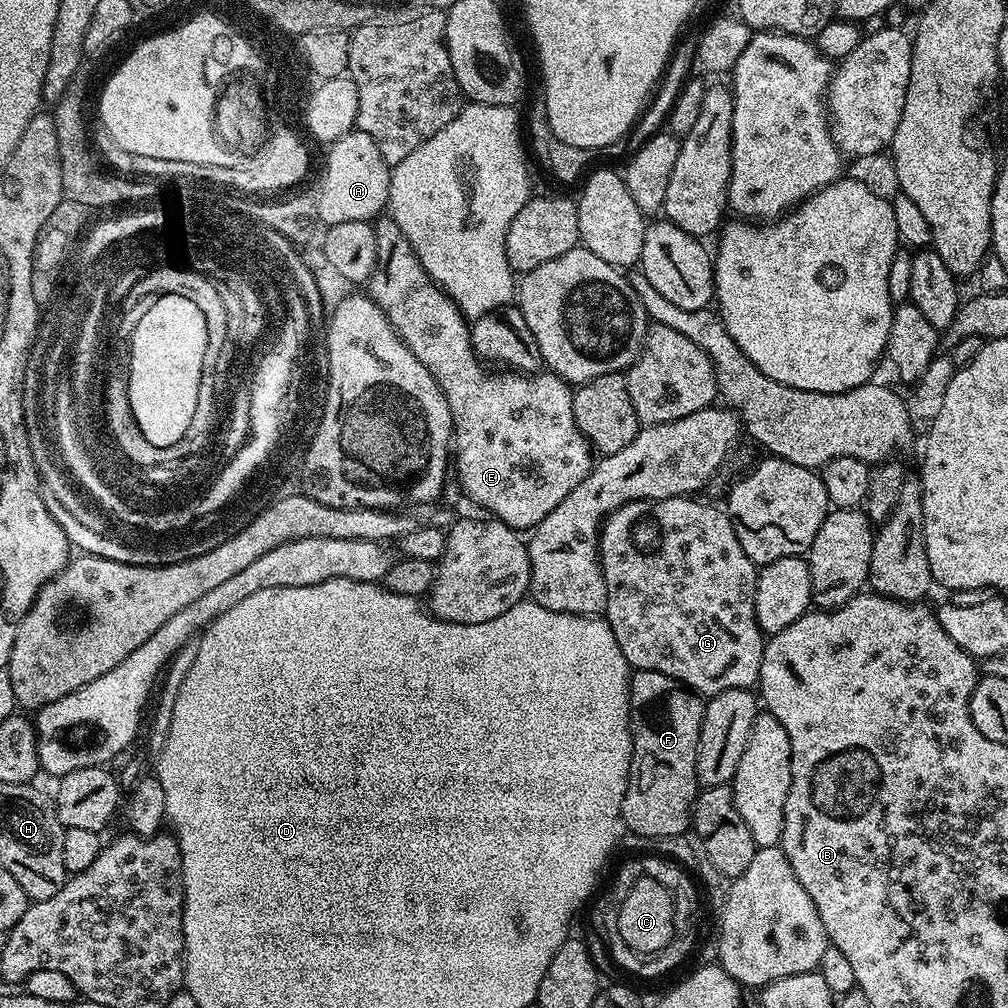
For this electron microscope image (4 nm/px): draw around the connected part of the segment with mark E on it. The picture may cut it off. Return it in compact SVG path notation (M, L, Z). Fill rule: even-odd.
M380 218L375 221L374 227L376 241L378 242L378 258L376 259L376 269L370 281L370 295L375 304L383 310L388 320L391 321L396 332L404 339L404 344L418 358L418 362L422 362L422 366L426 366L426 370L430 370L430 374L444 392L444 397L450 406L454 429L454 468L455 471L456 468L460 471L460 484L464 487L465 494L478 507L485 508L488 511L485 513L489 517L500 520L506 526L517 530L525 530L524 528L528 528L527 530L535 529L536 525L542 522L542 518L546 518L546 514L550 514L550 510L554 510L554 506L558 506L558 502L562 502L562 498L566 498L566 494L570 494L570 490L574 490L574 486L578 486L578 482L582 482L582 478L586 478L586 474L592 472L594 449L582 434L582 430L578 428L578 422L574 422L573 389L568 381L562 379L551 370L541 370L535 374L525 374L515 370L490 370L489 365L481 360L480 355L474 350L469 321L464 313L460 311L460 307L432 281L430 274L426 274L426 270L410 242L410 238L406 238L406 234L402 234L402 226L398 226L398 222L394 219Z

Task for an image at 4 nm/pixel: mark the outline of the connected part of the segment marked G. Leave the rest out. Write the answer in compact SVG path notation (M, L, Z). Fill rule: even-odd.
M675 496L661 500L632 500L614 510L604 522L600 530L600 565L606 582L608 607L606 619L610 630L614 630L614 638L618 638L618 646L622 646L622 654L626 654L629 669L642 672L657 672L674 678L686 688L704 698L717 696L722 690L757 687L762 666L762 654L766 643L766 633L758 626L756 617L756 577L758 566L742 550L742 542L738 542L738 534L732 525L732 519L723 507L715 508L712 504L703 504L692 496Z

